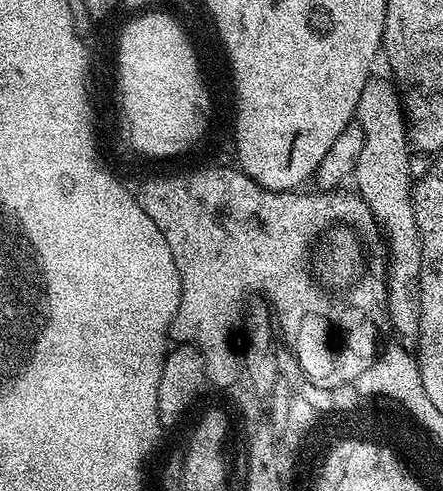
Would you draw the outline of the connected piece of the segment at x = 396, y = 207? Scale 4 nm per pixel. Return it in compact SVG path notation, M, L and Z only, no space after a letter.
M370 78L358 99L355 108L355 121L360 125L365 136L364 146L357 157L352 182L354 188L363 202L369 207L372 215L383 231L385 244L388 250L387 261L387 315L392 330L400 336L400 342L408 347L414 346L419 338L419 299L418 285L415 284L415 273L419 263L419 247L417 239L420 237L419 228L416 227L415 210L411 206L410 195L413 191L411 177L411 148L409 144L409 131L406 127L406 118L403 116L402 102L396 86L390 80Z

